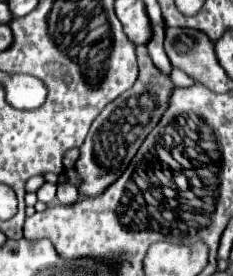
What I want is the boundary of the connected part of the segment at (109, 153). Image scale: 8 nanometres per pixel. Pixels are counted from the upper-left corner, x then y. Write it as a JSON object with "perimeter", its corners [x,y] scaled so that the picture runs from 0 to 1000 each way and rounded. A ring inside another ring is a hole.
{"perimeter":[[[584,170],[584,199],[601,243],[584,301],[541,337],[524,337],[524,351],[481,366],[472,388],[429,409],[429,424],[412,424],[361,525],[343,533],[343,569],[326,583],[326,620],[343,634],[343,714],[438,707],[532,627],[627,489],[670,460],[695,409],[712,402],[730,322],[747,322],[738,293],[712,272],[678,264],[678,250],[661,250],[627,170]]]}

